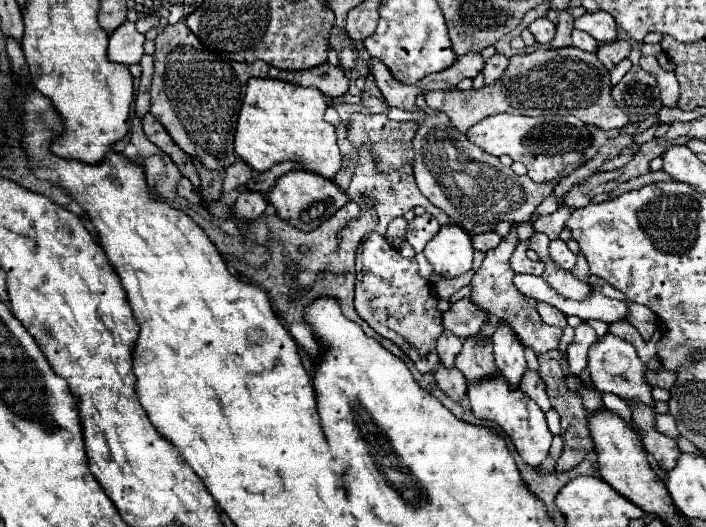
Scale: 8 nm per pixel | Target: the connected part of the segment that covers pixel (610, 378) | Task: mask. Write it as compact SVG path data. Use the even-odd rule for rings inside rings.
M611 332L597 338L597 342L589 348L589 372L591 372L591 380L597 390L613 392L621 400L631 402L633 406L637 406L637 404L645 404L651 408L655 406L655 400L651 396L653 386L647 384L647 380L645 380L647 366L637 356L637 350L633 348L633 344L625 342L623 338L617 338Z

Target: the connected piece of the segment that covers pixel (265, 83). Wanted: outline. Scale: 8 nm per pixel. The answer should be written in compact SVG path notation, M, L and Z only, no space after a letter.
M251 78L247 84L245 102L239 112L235 152L257 172L265 172L273 164L291 160L301 164L303 170L311 170L333 180L341 170L343 156L337 146L335 126L323 120L325 110L325 96L317 92L317 88L301 88L297 84L273 78Z

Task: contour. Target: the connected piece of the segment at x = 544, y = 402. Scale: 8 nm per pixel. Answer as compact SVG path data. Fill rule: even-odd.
M527 370L525 376L523 376L523 380L521 380L519 390L525 392L531 400L535 400L537 406L539 406L543 412L547 412L547 410L551 408L551 402L549 402L547 394L545 394L545 384L543 384L539 372L531 372L531 370Z

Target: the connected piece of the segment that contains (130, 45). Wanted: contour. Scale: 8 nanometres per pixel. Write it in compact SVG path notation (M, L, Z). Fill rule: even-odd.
M125 22L109 36L107 56L115 64L123 64L123 66L139 64L143 56L143 42L145 42L145 36L137 32L135 24Z

